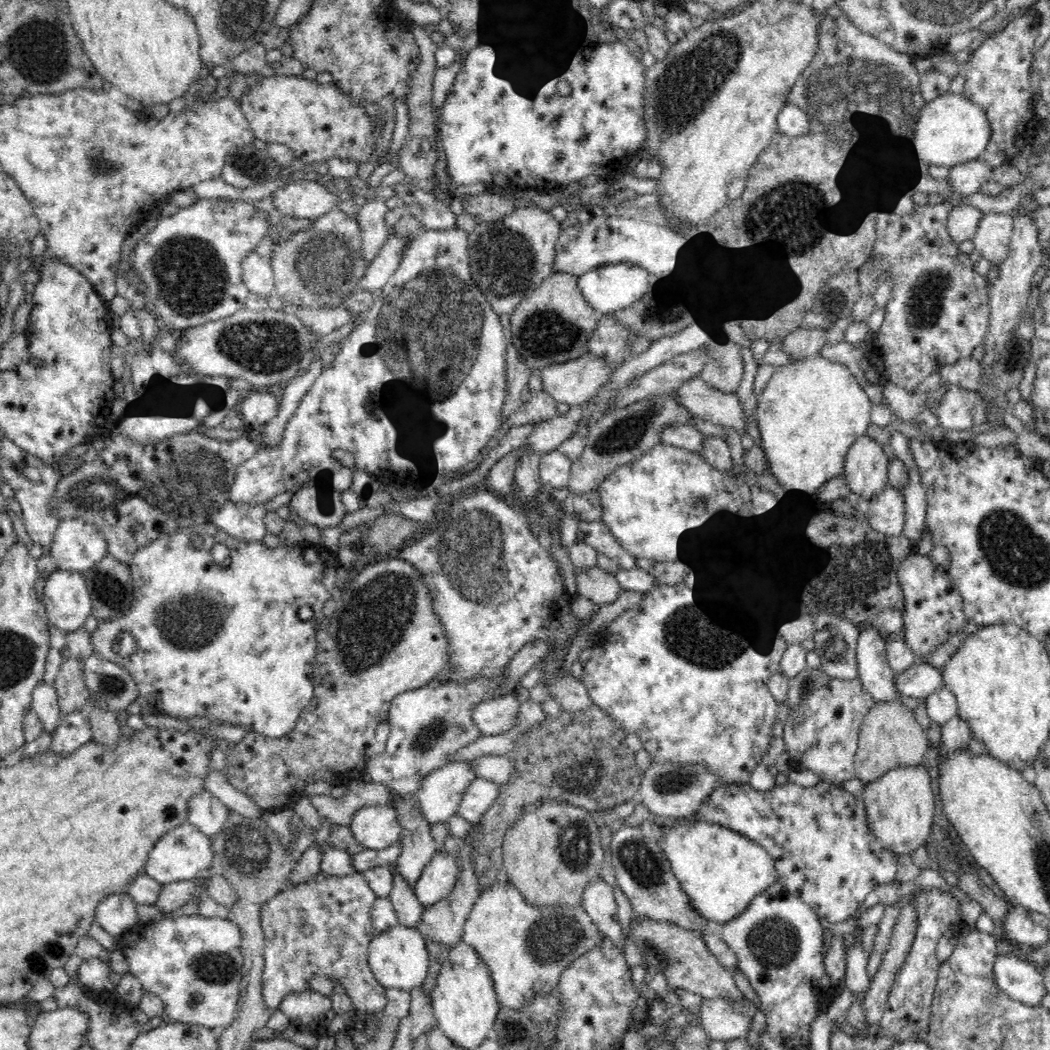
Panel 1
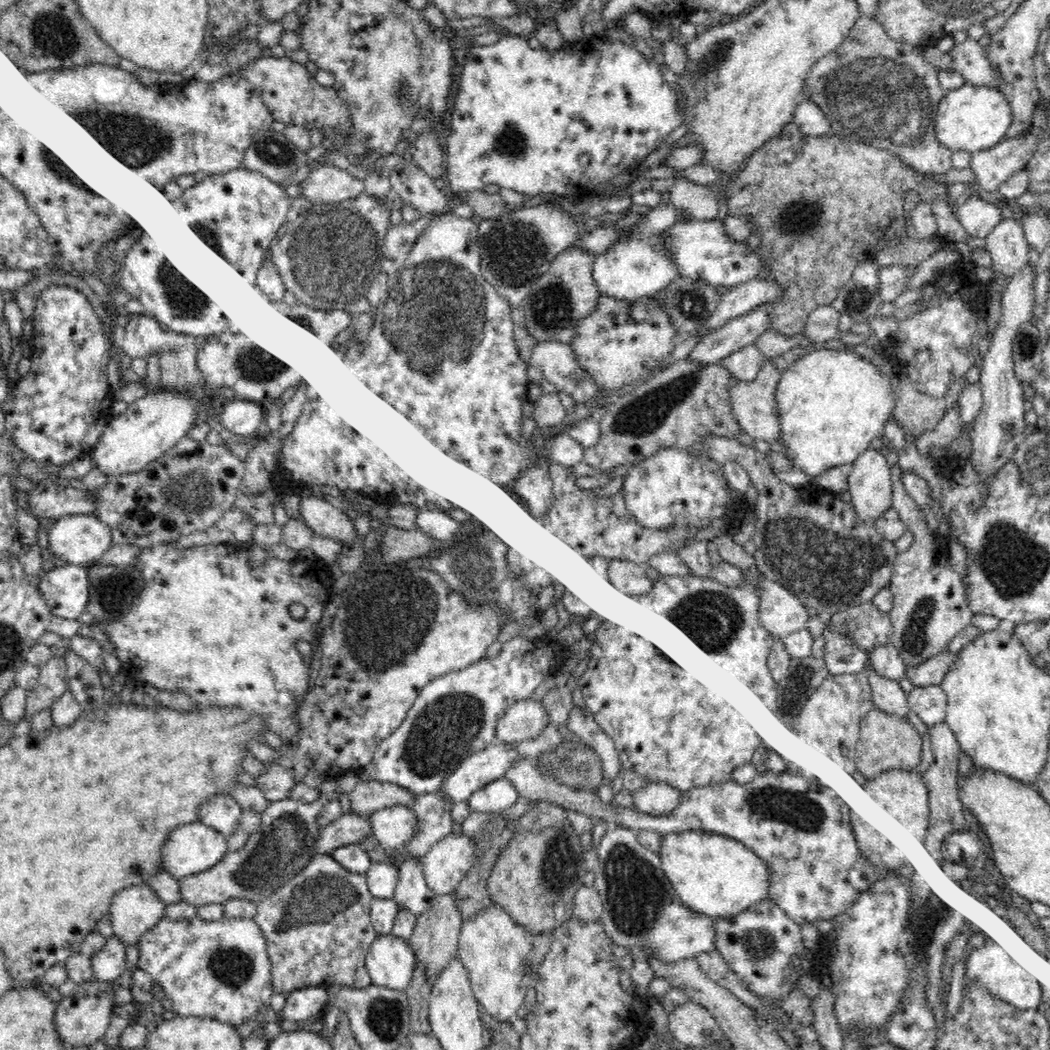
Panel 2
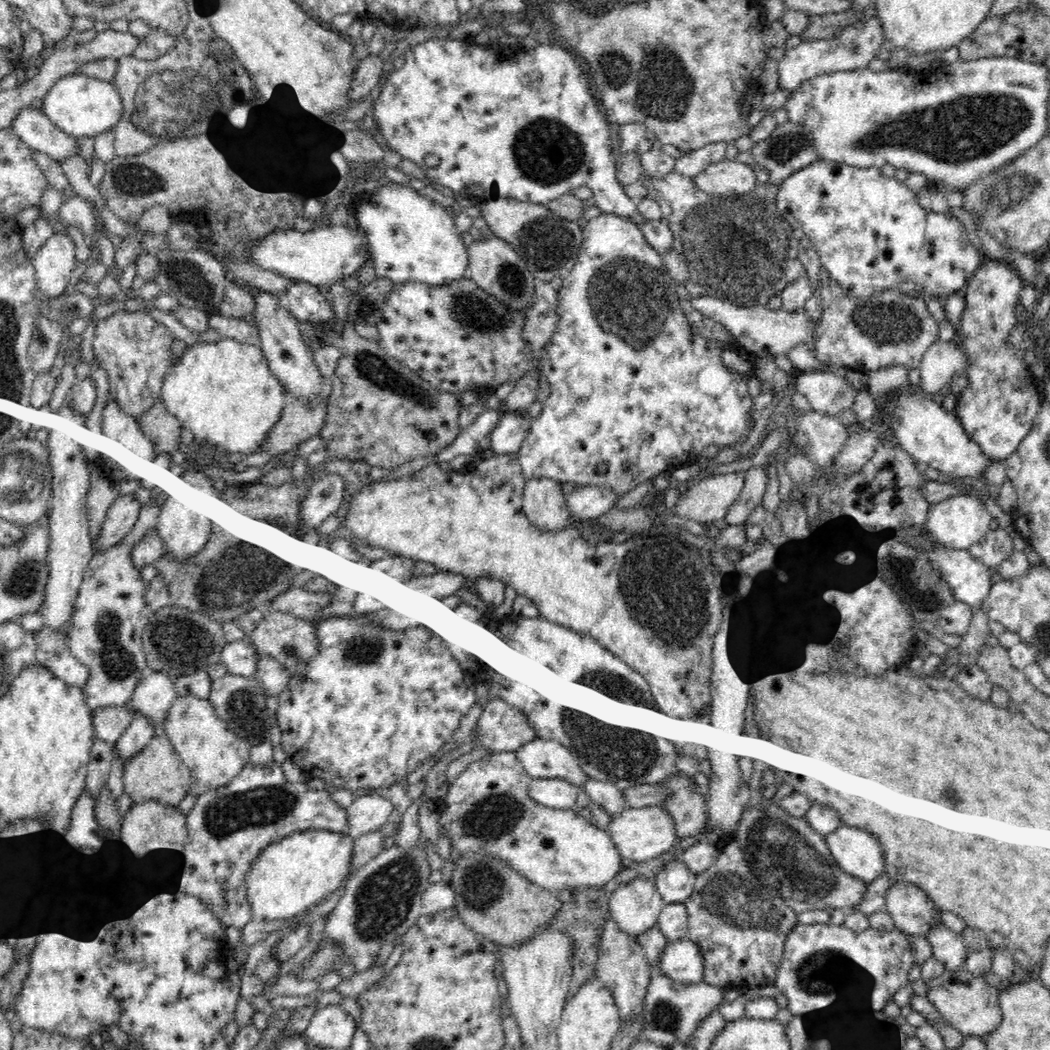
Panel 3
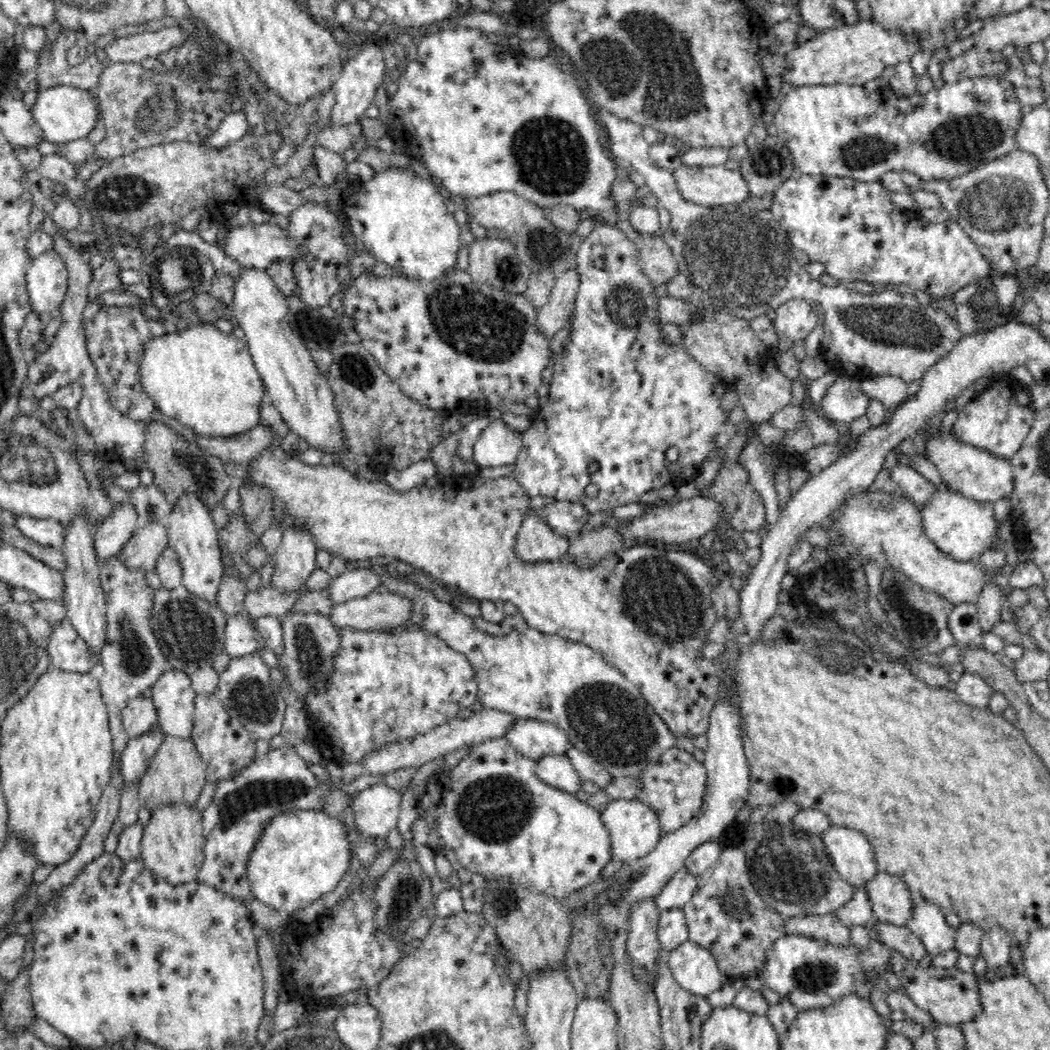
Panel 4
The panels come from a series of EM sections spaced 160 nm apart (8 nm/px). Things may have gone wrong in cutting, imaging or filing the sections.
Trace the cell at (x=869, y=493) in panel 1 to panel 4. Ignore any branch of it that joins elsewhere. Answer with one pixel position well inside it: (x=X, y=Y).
(x=190, y=532)

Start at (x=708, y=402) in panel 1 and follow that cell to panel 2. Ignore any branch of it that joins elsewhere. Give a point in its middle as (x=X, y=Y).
(x=754, y=404)

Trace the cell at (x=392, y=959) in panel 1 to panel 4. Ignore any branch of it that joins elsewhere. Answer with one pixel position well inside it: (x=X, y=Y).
(x=695, y=971)

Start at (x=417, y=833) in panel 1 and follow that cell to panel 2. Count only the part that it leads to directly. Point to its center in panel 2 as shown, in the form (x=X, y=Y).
(x=412, y=894)

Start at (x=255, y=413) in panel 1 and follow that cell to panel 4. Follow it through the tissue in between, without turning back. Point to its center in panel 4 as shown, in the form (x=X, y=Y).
(x=843, y=402)

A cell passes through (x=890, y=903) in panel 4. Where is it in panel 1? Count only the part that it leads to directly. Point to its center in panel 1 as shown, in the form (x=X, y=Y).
(x=117, y=914)

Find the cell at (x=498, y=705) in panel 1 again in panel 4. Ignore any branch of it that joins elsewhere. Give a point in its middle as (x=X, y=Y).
(x=484, y=724)

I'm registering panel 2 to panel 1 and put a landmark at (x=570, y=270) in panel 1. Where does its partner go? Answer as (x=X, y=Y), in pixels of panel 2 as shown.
(x=579, y=265)

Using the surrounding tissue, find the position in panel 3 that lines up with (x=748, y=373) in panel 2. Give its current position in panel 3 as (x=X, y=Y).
(x=324, y=373)

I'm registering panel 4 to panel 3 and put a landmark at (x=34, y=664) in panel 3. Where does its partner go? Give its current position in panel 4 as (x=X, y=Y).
(x=51, y=653)

